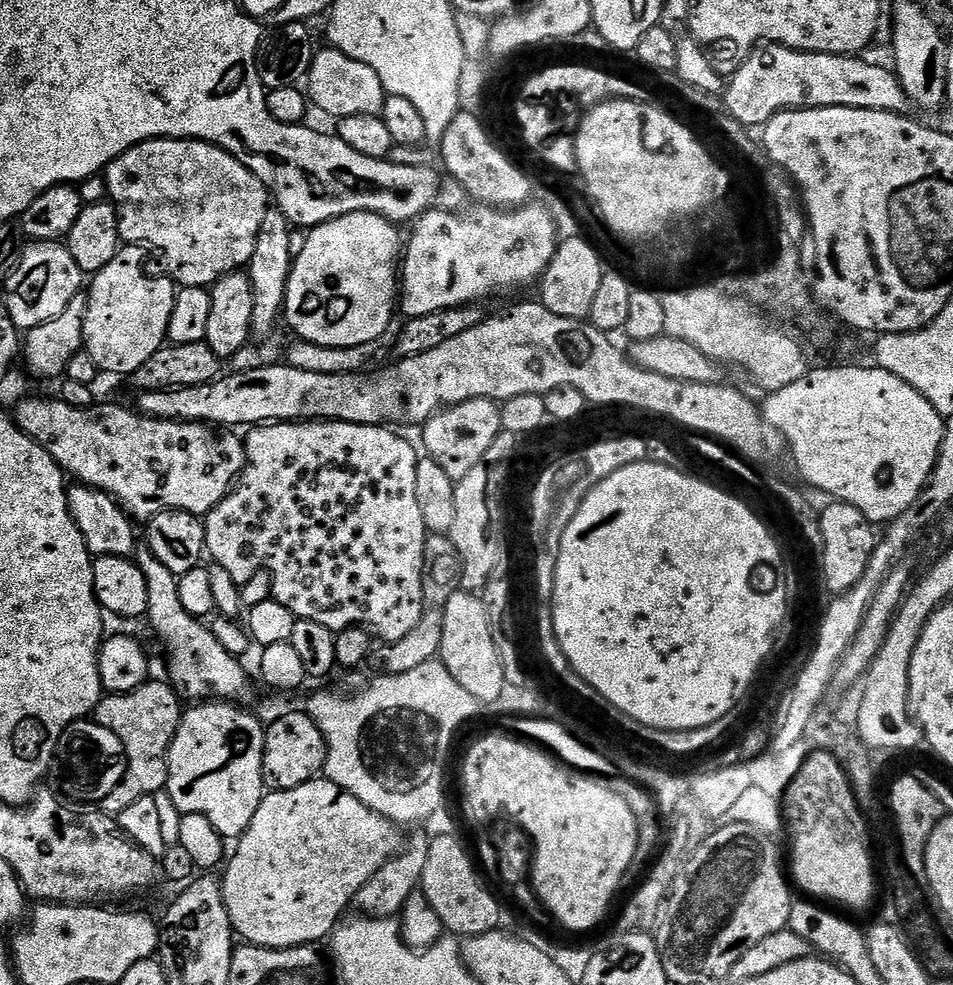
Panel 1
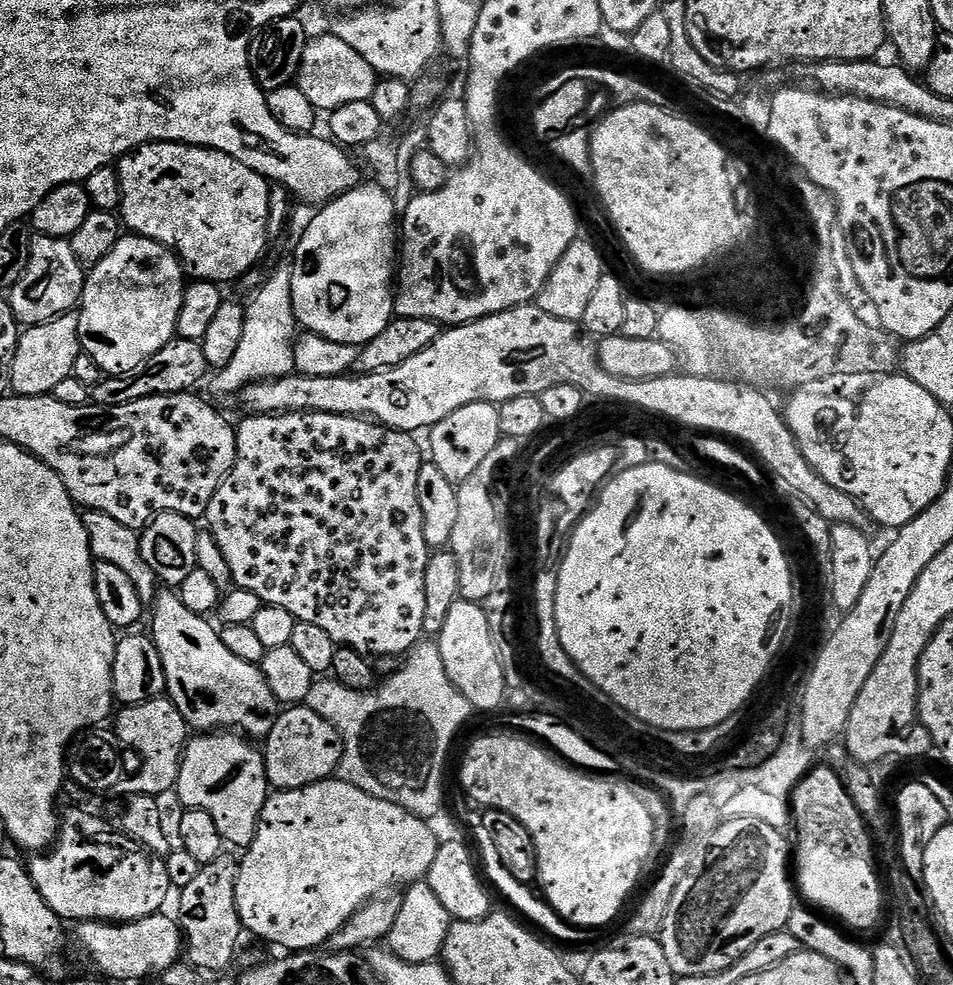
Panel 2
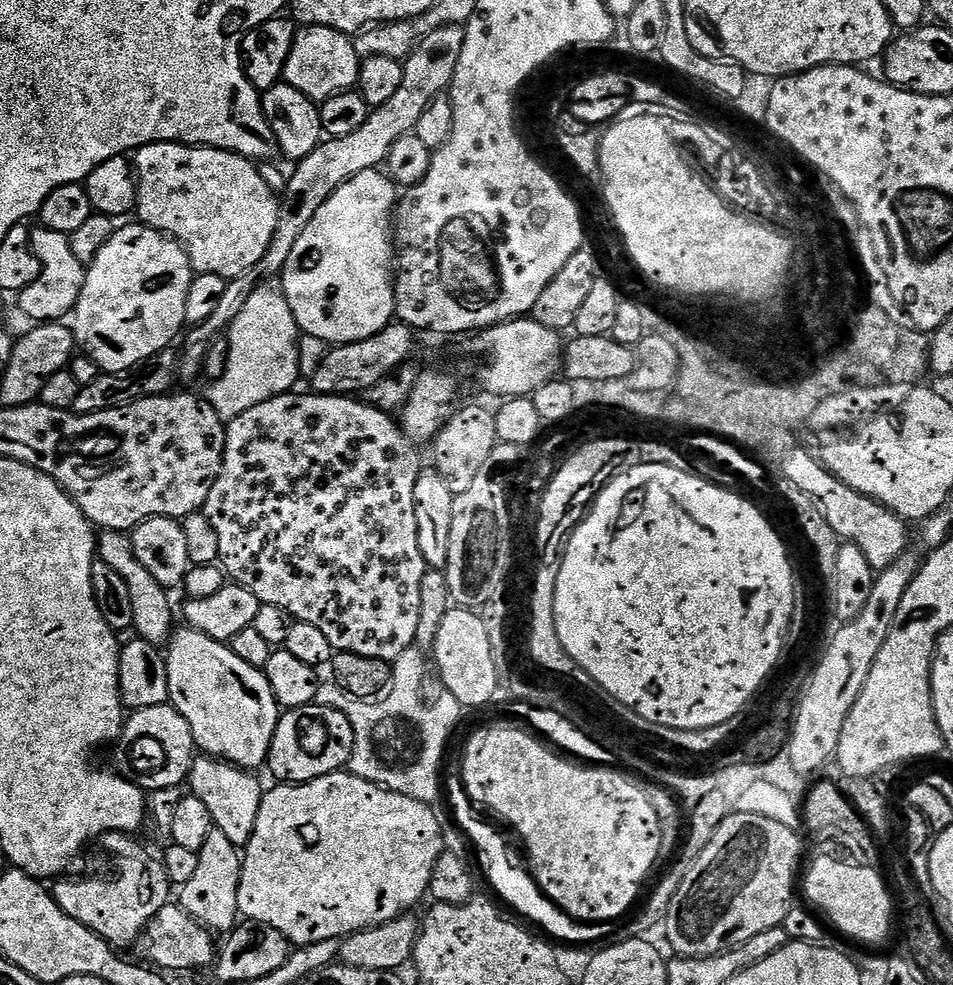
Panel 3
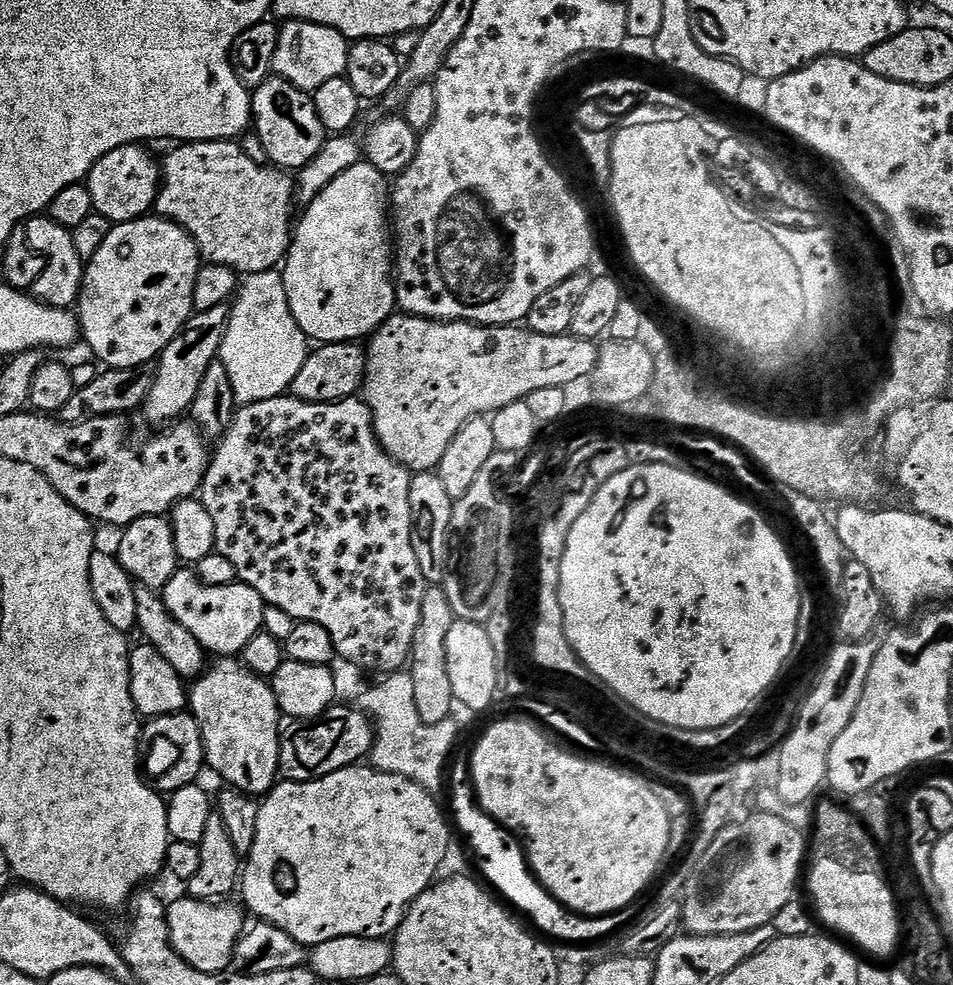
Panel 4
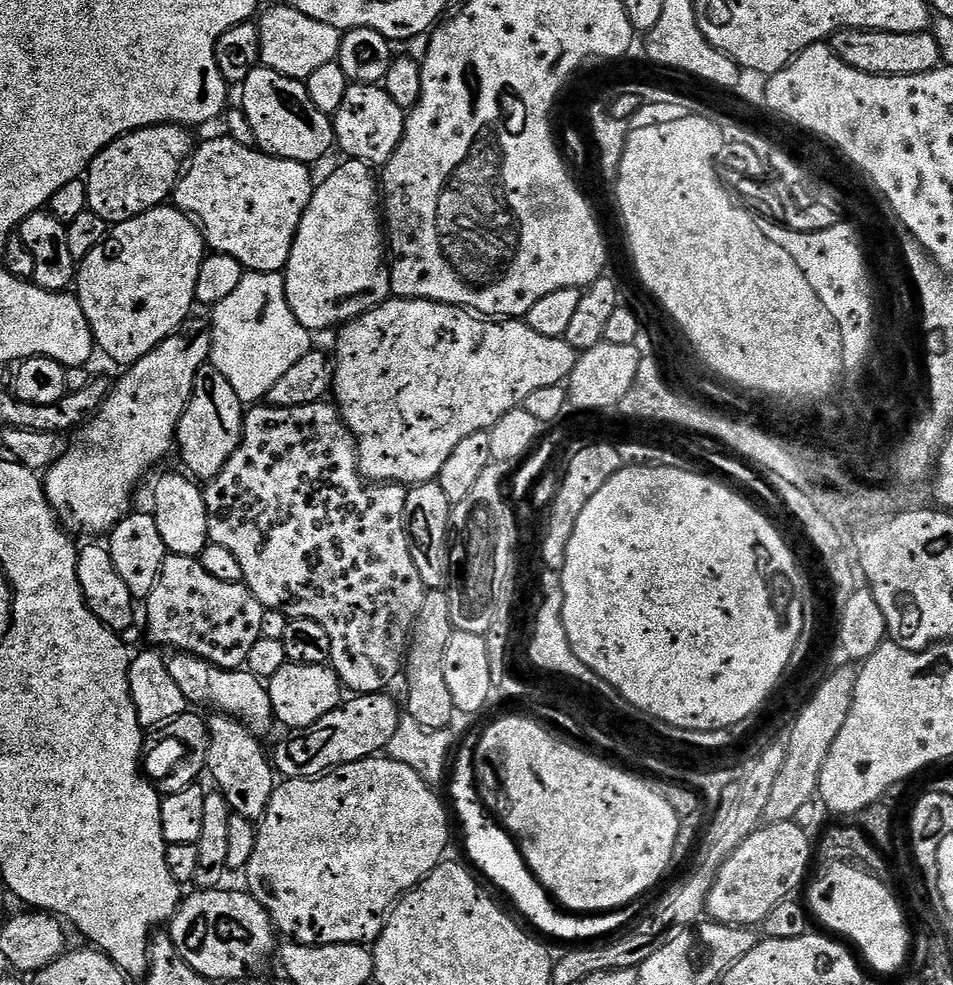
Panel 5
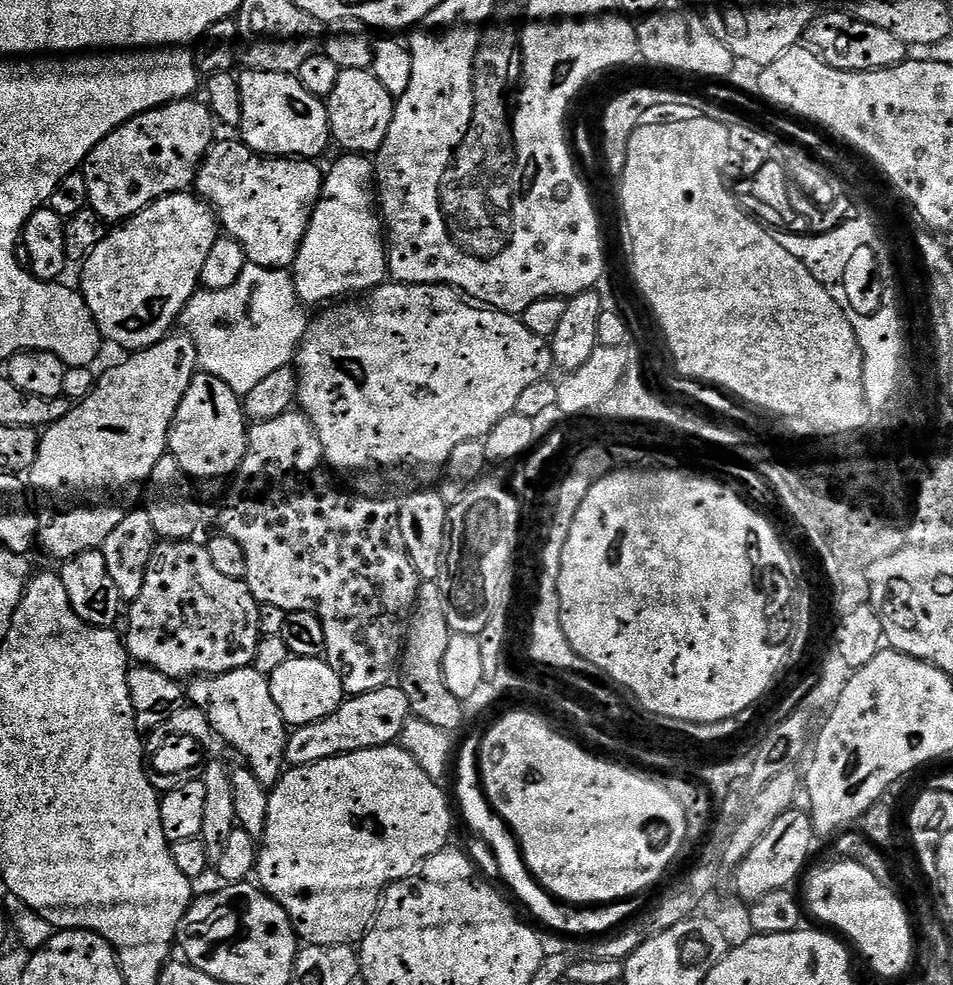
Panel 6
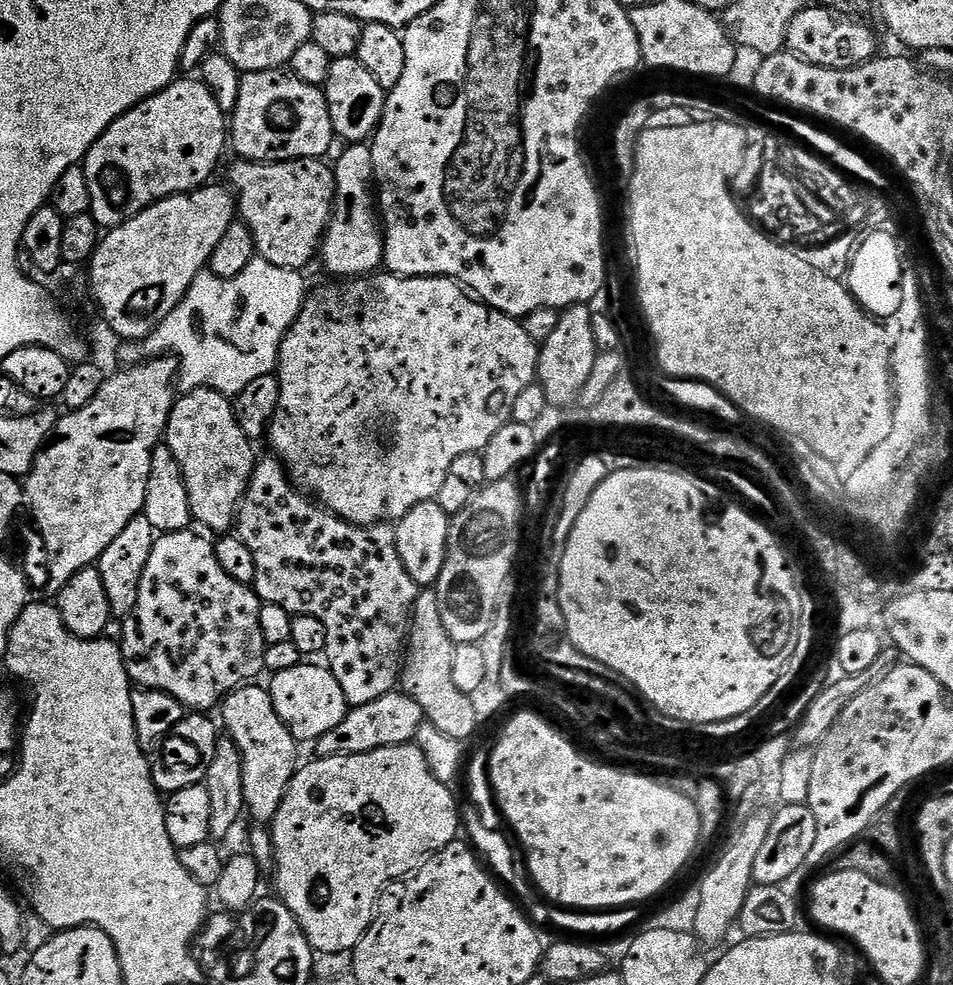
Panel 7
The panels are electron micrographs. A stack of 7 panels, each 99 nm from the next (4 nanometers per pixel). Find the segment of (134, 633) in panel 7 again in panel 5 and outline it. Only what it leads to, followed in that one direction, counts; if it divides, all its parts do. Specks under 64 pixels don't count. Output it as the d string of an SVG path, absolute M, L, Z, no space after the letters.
M168 555L160 571L158 582L149 594L148 607L148 636L156 644L165 644L168 650L189 652L219 668L243 669L250 658L250 649L258 642L263 634L262 616L265 609L254 598L248 585L241 582L218 582L214 574L206 574L199 559L195 556Z

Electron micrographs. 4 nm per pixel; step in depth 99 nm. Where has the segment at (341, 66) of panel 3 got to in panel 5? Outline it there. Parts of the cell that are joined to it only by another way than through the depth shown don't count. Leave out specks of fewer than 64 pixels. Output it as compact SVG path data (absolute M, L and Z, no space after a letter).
M273 6L264 17L262 16L259 17L258 27L260 29L260 64L263 67L304 82L310 74L314 74L314 70L319 70L321 66L335 61L340 49L341 29L326 26L326 22L318 22L314 18L306 18L306 14L302 14L297 8Z

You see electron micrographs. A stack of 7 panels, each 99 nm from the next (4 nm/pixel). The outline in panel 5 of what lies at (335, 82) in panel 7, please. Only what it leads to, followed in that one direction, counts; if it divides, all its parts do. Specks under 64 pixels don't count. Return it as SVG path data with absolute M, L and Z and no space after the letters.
M349 83L346 98L334 117L336 144L349 160L382 166L394 154L394 150L398 150L398 142L402 142L405 119L405 109L400 108L390 94L386 94L383 86Z

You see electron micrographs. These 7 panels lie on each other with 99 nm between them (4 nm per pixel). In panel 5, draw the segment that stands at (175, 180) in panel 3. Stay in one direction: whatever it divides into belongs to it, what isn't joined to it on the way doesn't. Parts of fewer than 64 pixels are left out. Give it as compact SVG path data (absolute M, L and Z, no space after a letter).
M228 136L208 140L205 144L197 143L170 200L200 225L204 243L212 252L238 258L240 265L248 272L283 273L288 267L298 226L310 206L314 191L313 169L302 162L267 156L259 148L248 144L231 140Z

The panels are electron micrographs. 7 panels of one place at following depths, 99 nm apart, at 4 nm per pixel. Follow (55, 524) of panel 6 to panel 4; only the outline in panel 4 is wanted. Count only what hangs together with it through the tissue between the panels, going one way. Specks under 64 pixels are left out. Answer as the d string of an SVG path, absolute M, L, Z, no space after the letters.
M223 304L214 306L214 310L196 312L189 316L184 329L160 353L154 368L150 392L142 405L145 418L156 424L152 426L164 426L169 422L179 421L183 417L180 415L183 412L185 415L191 409L196 401L198 386L202 386L202 378L206 378L206 370L210 370L210 366L217 363L229 311L229 305Z

